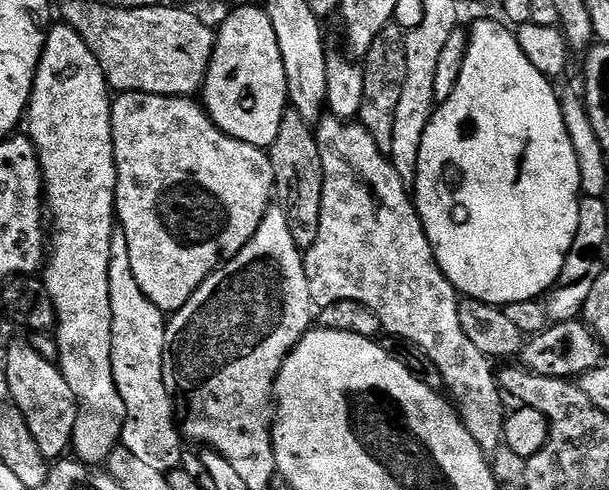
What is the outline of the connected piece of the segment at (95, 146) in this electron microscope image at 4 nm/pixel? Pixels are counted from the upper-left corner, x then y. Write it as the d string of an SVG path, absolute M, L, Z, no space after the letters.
M65 24L51 25L44 44L44 52L42 59L38 65L38 71L34 77L34 87L30 93L30 105L26 111L24 119L25 129L28 131L28 137L34 143L38 159L40 160L40 168L42 169L42 188L44 191L44 202L48 207L48 214L54 217L54 226L52 222L52 249L48 254L48 261L44 267L44 281L48 296L52 296L54 307L58 313L58 324L56 327L56 339L58 343L59 356L56 363L59 370L62 371L64 380L68 380L68 386L72 388L74 397L78 400L78 415L74 424L74 440L72 450L77 461L89 462L91 464L102 464L107 461L110 454L113 453L115 447L119 445L122 437L122 425L126 419L126 409L124 408L124 400L120 396L120 392L114 383L112 376L112 300L108 292L108 264L112 256L112 236L116 229L116 211L114 208L114 193L116 192L116 180L118 173L116 172L116 160L114 159L114 141L112 140L112 116L110 108L112 105L112 91L106 85L106 77L100 68L100 60L96 60L96 56L92 56L92 48L88 48L88 44L84 44L84 40L80 36L80 32L76 32L71 26Z

